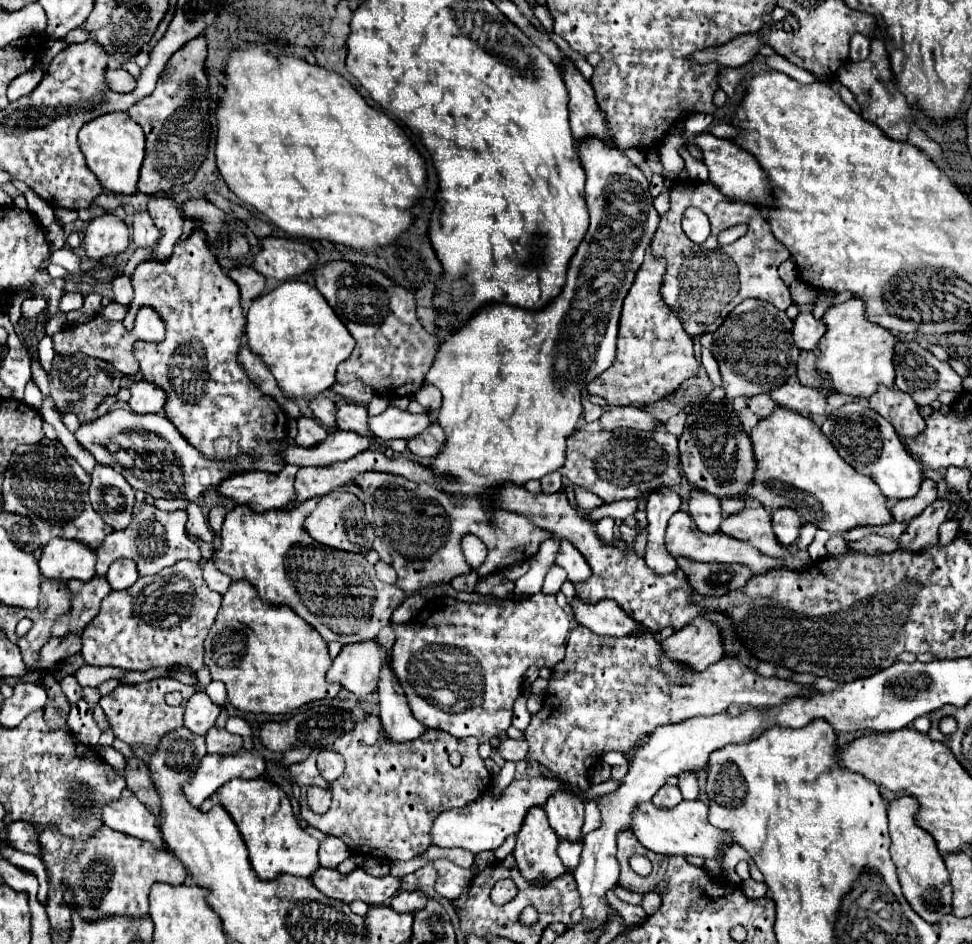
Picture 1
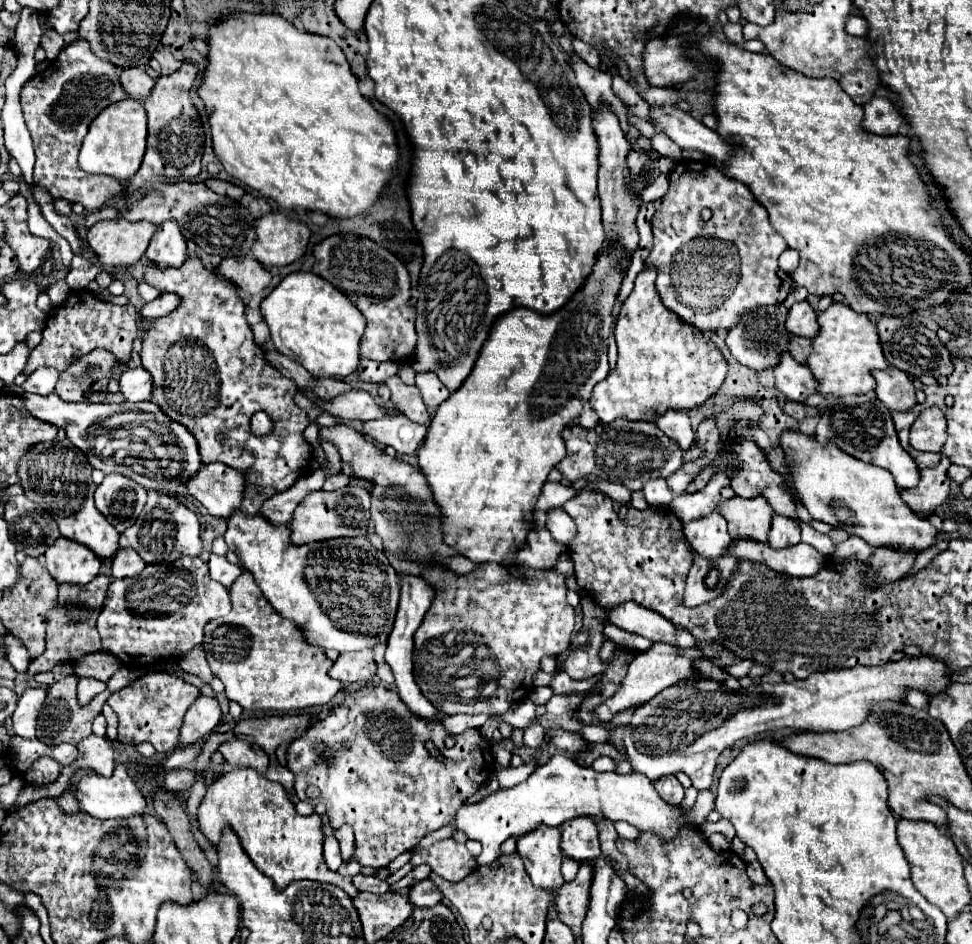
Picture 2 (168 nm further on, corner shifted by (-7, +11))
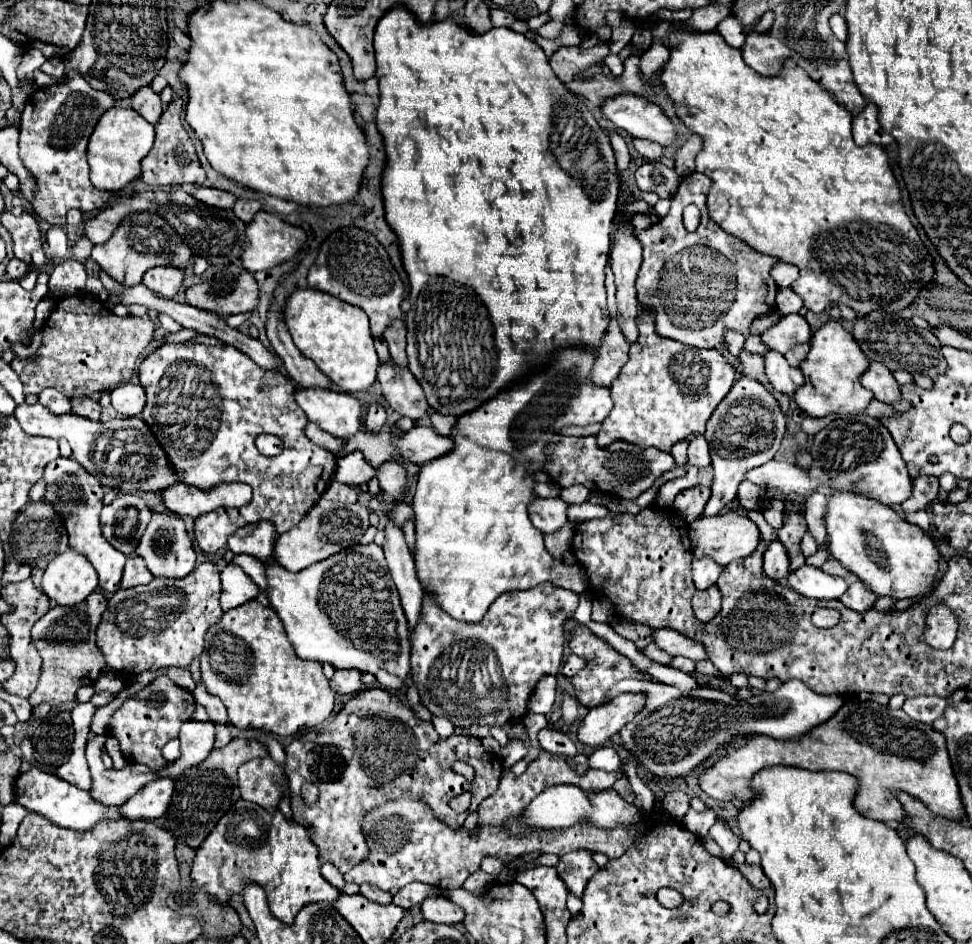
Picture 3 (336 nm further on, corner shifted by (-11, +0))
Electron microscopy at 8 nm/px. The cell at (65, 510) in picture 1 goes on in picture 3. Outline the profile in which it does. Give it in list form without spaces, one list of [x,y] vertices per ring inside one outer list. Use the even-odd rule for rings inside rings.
[[[57,458],[57,460],[49,462],[45,466],[43,480],[47,482],[43,502],[53,506],[57,510],[57,514],[63,518],[63,524],[69,534],[69,546],[73,550],[77,550],[79,554],[83,554],[95,566],[95,570],[99,574],[99,586],[103,588],[103,592],[107,592],[107,594],[117,592],[127,556],[123,552],[111,548],[111,544],[107,542],[107,538],[101,532],[99,512],[103,508],[103,486],[79,462],[75,462],[71,458]]]

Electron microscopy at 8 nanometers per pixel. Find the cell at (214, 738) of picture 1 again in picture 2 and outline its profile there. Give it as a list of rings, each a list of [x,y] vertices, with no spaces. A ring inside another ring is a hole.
[[[239,739],[227,741],[219,747],[219,753],[225,757],[225,761],[229,763],[231,769],[251,767],[259,775],[265,775],[267,765],[269,765],[267,763],[267,753],[259,745],[249,743],[249,741],[239,741]]]

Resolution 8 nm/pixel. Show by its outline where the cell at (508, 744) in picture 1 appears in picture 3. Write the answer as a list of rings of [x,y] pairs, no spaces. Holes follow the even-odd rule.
[[[543,728],[539,732],[539,744],[547,750],[547,752],[561,752],[561,754],[569,754],[569,756],[575,756],[577,754],[577,748],[575,744],[569,740],[567,734],[563,732],[553,732],[549,728]]]

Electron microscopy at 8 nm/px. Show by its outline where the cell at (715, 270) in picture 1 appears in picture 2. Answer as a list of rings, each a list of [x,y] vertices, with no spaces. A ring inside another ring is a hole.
[[[687,159],[677,163],[677,167],[669,173],[669,189],[663,195],[661,209],[655,211],[651,219],[651,229],[653,249],[645,259],[645,267],[657,269],[657,293],[667,309],[703,333],[713,333],[719,329],[729,331],[743,315],[763,305],[783,303],[793,289],[791,277],[777,265],[777,259],[787,249],[787,243],[771,227],[767,211],[755,201],[747,185],[725,177],[715,165]],[[705,207],[713,211],[709,221],[699,217],[701,209]]]

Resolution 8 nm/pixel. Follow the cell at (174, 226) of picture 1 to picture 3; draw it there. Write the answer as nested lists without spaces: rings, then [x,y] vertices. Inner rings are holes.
[[[155,266],[145,272],[143,284],[163,298],[173,298],[185,278],[185,268],[177,266]]]

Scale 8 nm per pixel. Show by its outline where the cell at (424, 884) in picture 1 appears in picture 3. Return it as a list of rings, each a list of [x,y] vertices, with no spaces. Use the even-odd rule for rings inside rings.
[[[411,882],[407,886],[403,886],[395,896],[393,896],[393,904],[409,910],[417,904],[421,904],[425,898],[429,896],[435,896],[435,894],[441,894],[441,890],[437,888],[431,888],[429,884],[419,884],[419,882]]]

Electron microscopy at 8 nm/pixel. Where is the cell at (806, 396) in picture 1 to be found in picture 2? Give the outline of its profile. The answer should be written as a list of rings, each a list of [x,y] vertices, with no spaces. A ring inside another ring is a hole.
[[[789,353],[779,355],[779,363],[773,367],[775,387],[791,401],[803,401],[807,395],[815,393],[815,377],[807,365],[797,363]]]

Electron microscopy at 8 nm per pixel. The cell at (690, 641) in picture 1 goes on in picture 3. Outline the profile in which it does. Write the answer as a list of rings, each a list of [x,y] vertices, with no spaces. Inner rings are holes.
[[[631,692],[613,698],[611,702],[591,708],[583,718],[577,734],[583,744],[605,746],[627,722],[631,722],[647,704],[647,692]]]

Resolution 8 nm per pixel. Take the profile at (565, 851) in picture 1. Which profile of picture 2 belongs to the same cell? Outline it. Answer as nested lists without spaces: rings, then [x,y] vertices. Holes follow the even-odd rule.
[[[565,859],[563,865],[561,865],[561,873],[565,877],[565,881],[573,881],[575,875],[577,875],[577,869],[579,869],[579,863],[573,861],[573,859]]]

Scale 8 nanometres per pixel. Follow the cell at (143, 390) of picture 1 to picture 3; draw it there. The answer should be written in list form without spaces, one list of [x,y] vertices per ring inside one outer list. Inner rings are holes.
[[[127,382],[111,390],[111,404],[123,416],[139,416],[145,408],[145,402],[147,402],[145,390],[139,384]]]

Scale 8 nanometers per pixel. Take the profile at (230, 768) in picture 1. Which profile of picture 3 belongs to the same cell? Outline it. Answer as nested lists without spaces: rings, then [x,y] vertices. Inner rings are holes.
[[[171,778],[155,780],[155,782],[147,784],[145,788],[141,788],[131,800],[127,800],[127,804],[123,804],[123,808],[121,808],[121,814],[129,820],[159,818],[167,812],[173,792],[175,792],[175,782]]]

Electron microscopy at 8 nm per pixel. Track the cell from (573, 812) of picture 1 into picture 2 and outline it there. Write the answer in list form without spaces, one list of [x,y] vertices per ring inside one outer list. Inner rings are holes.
[[[591,817],[565,821],[561,827],[561,853],[565,859],[573,859],[577,863],[587,863],[601,855],[599,833]]]

